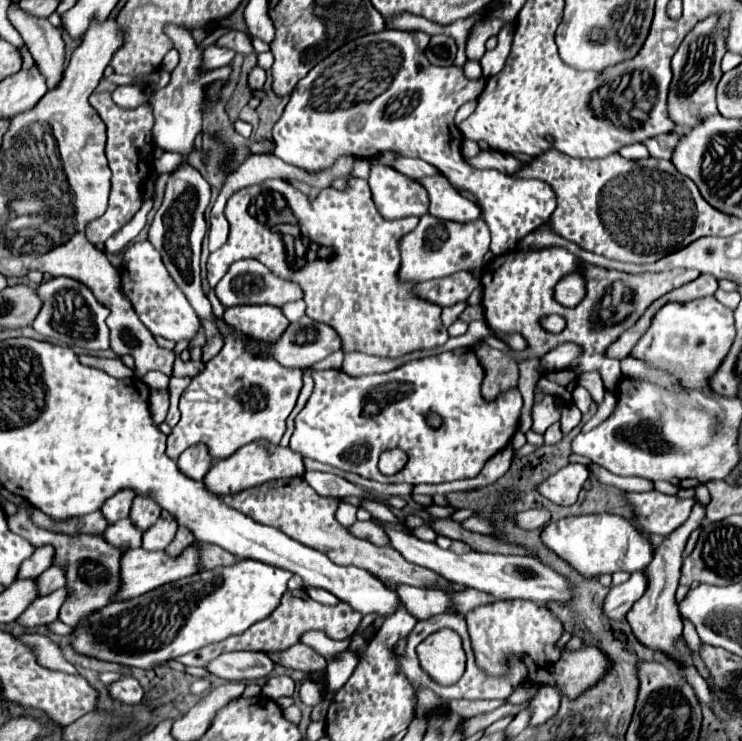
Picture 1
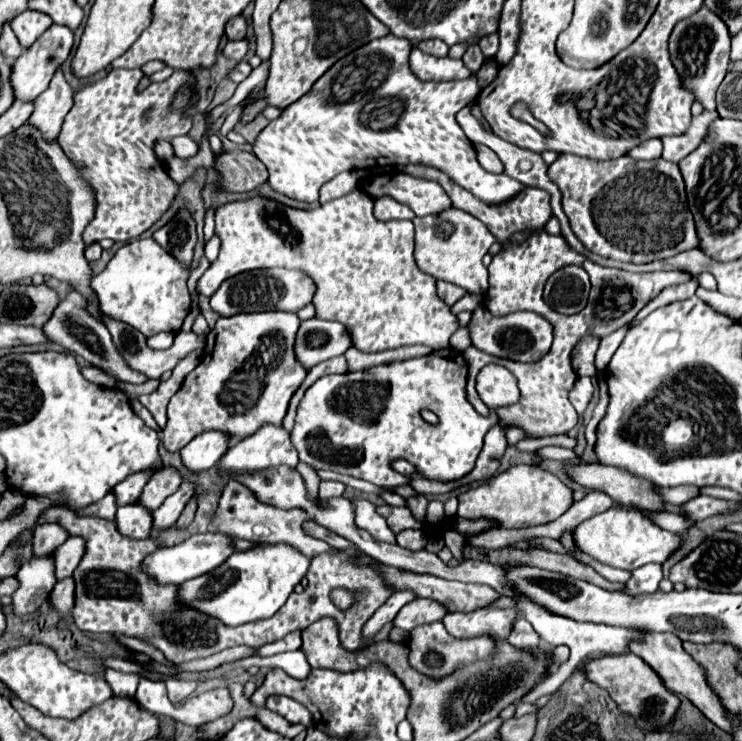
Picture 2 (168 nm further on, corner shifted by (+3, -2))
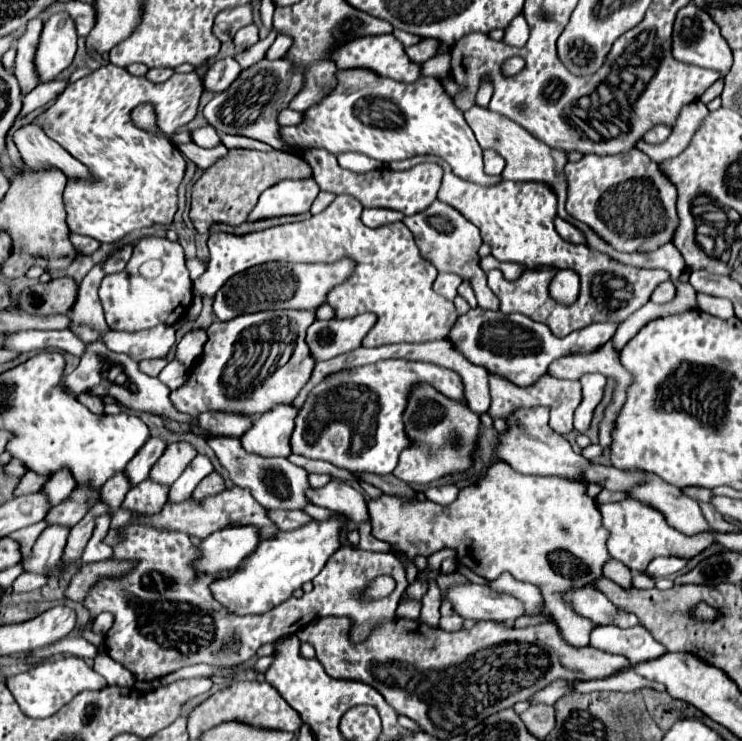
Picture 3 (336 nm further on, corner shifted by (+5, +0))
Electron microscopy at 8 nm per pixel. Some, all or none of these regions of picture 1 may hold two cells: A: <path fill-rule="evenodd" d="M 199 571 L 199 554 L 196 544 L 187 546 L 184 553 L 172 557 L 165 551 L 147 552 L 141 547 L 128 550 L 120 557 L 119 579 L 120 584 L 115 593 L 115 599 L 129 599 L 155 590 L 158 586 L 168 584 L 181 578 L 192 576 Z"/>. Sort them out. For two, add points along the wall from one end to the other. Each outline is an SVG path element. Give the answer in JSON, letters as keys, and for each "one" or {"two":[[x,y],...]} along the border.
{"A":"one"}

